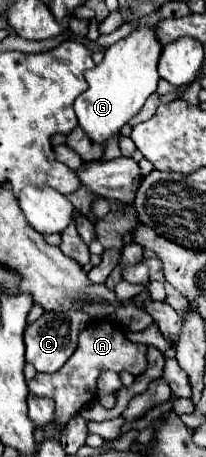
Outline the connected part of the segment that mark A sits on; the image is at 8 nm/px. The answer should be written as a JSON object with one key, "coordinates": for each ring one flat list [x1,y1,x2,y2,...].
{"coordinates":[[102,320,102,324,90,326,82,330,82,336,78,336,78,348,70,356,70,360,54,374,36,374,28,382,28,390,34,396,48,396,56,400,56,416,50,426,46,426,46,438,56,438,58,433,56,427,65,426,66,422,80,412,80,408,92,400,96,400,96,380,100,372,114,370,122,372,128,370,134,376,142,374,146,368,146,346,134,344,126,340,124,330,120,330,114,322]]}

